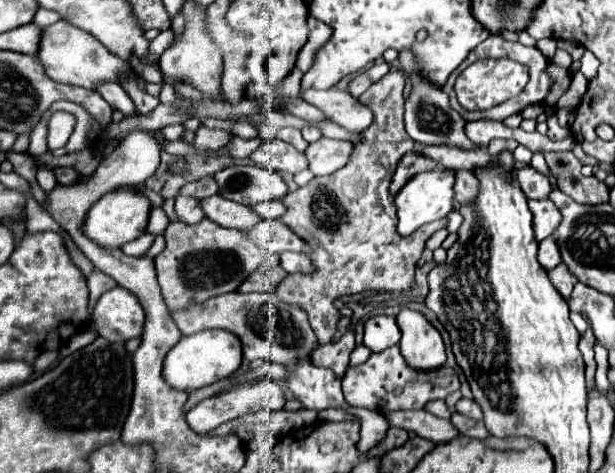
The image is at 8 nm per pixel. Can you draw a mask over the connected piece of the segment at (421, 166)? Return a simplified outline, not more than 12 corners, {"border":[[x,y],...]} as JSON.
{"border":[[417,152],[405,154],[393,174],[395,196],[415,174],[435,170],[437,164]]}

